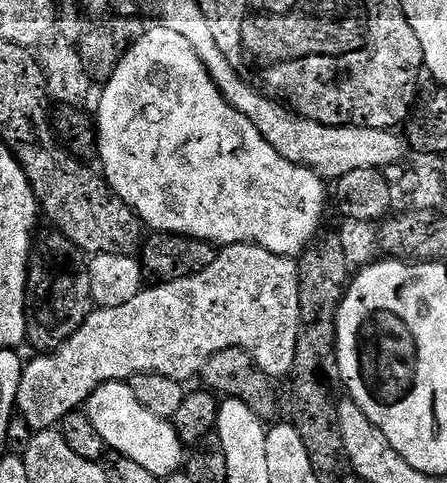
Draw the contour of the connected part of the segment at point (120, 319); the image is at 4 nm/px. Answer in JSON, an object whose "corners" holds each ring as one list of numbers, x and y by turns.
{"corners":[[226,245,218,252,215,263,211,263,211,267,207,267,207,271,199,271,199,275,188,277,182,281,167,281,154,284,152,287,154,289,149,289,149,287,142,288,141,293,135,295,135,299,131,299,131,303,123,303,123,307,94,308,93,313,87,319,87,323,83,323,83,327,79,327,79,331,75,331,75,335,71,335,71,339,63,342,54,353,42,353,34,356,34,361,26,360,24,362,21,378,19,379,16,412,23,418,30,430,40,431,60,426,63,418,68,413,80,410,88,402,89,396,100,385,106,385,112,381,128,382,129,378,134,377,136,373,154,373,155,375,163,375,167,379,189,383,192,377,196,378,200,374,202,367,207,363,207,359,211,359,211,355,215,355,224,349,242,349,247,351,251,355,251,359,255,359,257,366,270,379,278,379,277,377,288,378,292,374,293,364,295,363,297,336,301,326,301,316,299,315,299,275,297,274,297,261,294,258,280,257,258,245]]}

